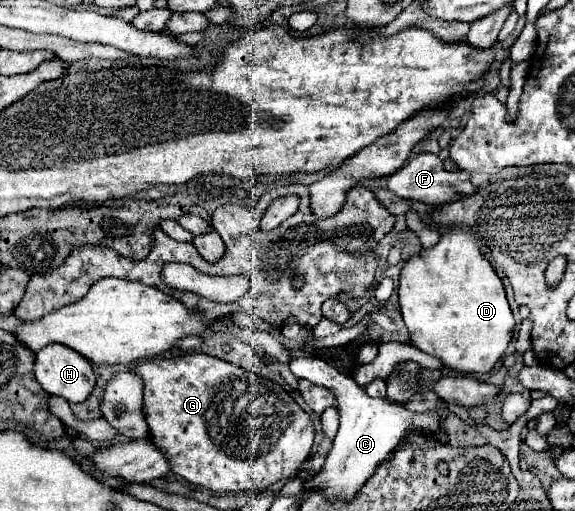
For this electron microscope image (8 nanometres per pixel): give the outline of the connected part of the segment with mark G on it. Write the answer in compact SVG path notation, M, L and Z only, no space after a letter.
M197 352L141 362L135 366L135 374L143 380L145 420L151 428L151 442L169 456L171 470L191 484L215 492L265 490L283 478L297 476L299 468L311 456L315 438L313 420L269 378Z

